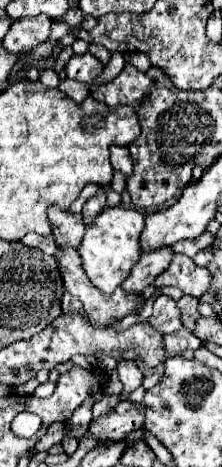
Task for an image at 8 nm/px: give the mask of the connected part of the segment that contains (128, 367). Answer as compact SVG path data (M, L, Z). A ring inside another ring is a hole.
M118 362L118 376L124 384L124 392L122 394L130 394L132 390L136 390L142 384L142 370L138 370L138 366L134 364L126 364L126 362Z

